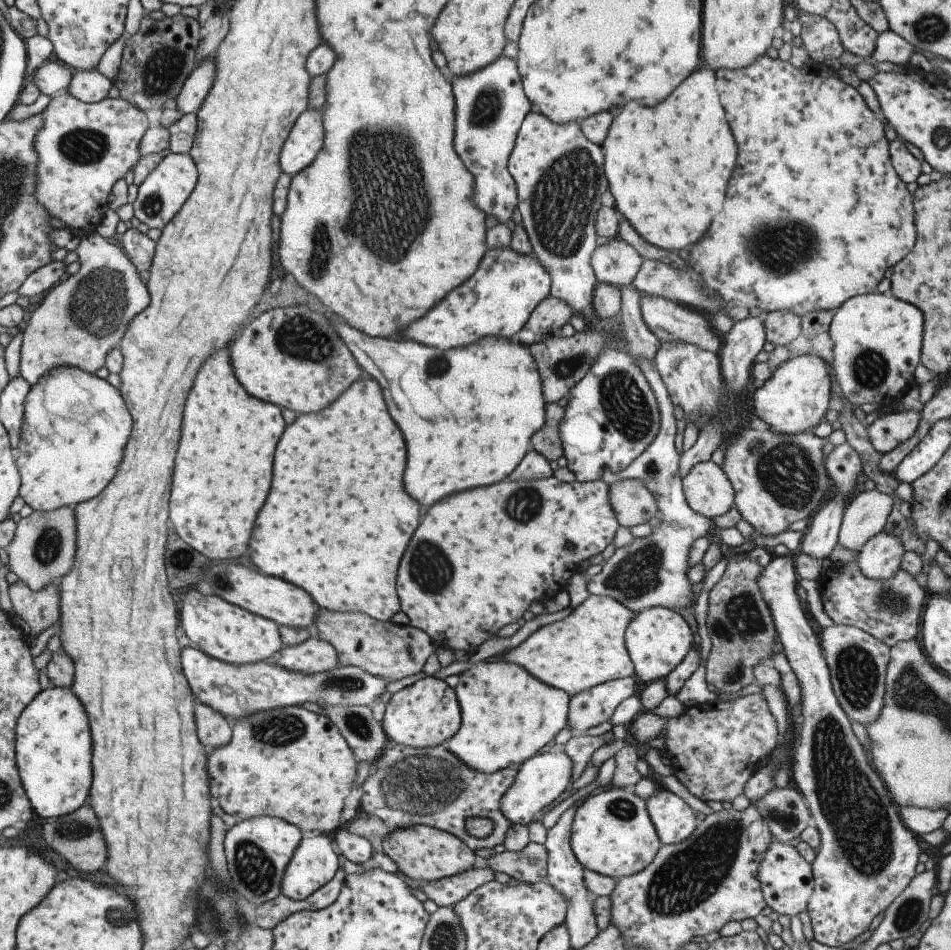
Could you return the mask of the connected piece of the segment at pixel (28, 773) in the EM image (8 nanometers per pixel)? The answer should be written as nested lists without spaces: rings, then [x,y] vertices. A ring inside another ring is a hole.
[[[69,687],[40,690],[19,714],[14,729],[16,770],[37,816],[51,820],[80,808],[92,782],[91,736],[85,710]]]

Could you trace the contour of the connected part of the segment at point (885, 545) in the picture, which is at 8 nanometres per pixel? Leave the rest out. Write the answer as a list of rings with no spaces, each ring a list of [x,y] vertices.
[[[882,531],[865,542],[857,556],[856,566],[867,579],[889,581],[900,570],[904,552],[898,539]]]

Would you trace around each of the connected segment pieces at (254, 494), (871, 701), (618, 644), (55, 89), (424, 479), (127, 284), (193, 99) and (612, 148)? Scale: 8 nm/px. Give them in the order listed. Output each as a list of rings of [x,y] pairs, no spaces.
[[[219,350],[219,354],[203,362],[183,410],[181,440],[175,456],[168,504],[169,524],[185,544],[216,562],[233,560],[247,553],[255,516],[263,506],[269,490],[273,450],[285,429],[281,409],[277,405],[247,394],[237,382],[228,352]]]
[[[839,624],[821,630],[820,648],[830,675],[832,692],[847,719],[851,718],[863,726],[875,721],[883,707],[890,649],[869,634],[863,633],[863,630]]]
[[[588,595],[587,599],[563,620],[541,626],[516,648],[511,648],[502,655],[494,655],[483,661],[512,663],[523,668],[531,674],[532,678],[543,682],[543,685],[561,690],[571,698],[596,685],[634,675],[634,669],[624,646],[624,631],[632,617],[633,614],[615,600],[600,595]]]
[[[46,61],[33,74],[32,82],[40,94],[56,97],[68,90],[72,76],[72,70],[63,63]]]
[[[325,316],[335,334],[345,343],[345,346],[349,348],[349,352],[355,357],[357,364],[369,376],[371,379],[375,379],[381,394],[383,402],[385,402],[385,408],[389,410],[393,422],[399,426],[399,430],[403,432],[403,438],[405,438],[405,446],[407,446],[407,464],[405,464],[405,472],[403,472],[403,488],[405,492],[415,500],[419,502],[419,506],[423,508],[429,508],[433,506],[435,502],[439,502],[441,498],[449,496],[449,494],[455,494],[455,492],[461,492],[465,488],[479,488],[479,486],[489,486],[489,484],[495,484],[495,482],[503,481],[509,477],[509,474],[519,465],[519,462],[525,456],[525,453],[530,448],[530,438],[545,424],[545,400],[543,400],[543,394],[541,390],[541,378],[539,378],[539,372],[537,372],[537,364],[535,360],[531,358],[531,352],[527,346],[523,344],[513,344],[509,338],[499,338],[499,336],[485,336],[485,338],[479,338],[477,342],[465,346],[465,348],[451,348],[451,350],[439,350],[439,348],[429,348],[419,342],[413,340],[403,340],[403,338],[395,337],[377,337],[371,338],[359,330],[351,328],[345,321],[337,316],[328,318]]]
[[[95,231],[79,235],[79,244],[73,250],[78,255],[79,271],[61,284],[53,286],[43,296],[41,304],[26,312],[22,329],[19,375],[31,388],[51,370],[70,367],[94,375],[104,366],[104,357],[123,336],[129,318],[139,314],[147,306],[147,290],[141,284],[138,273],[127,256],[107,239],[98,236]]]
[[[212,56],[201,62],[185,80],[176,97],[176,110],[182,115],[196,114],[199,110],[214,78],[214,61]]]
[[[704,67],[691,74],[659,106],[645,108],[626,102],[607,128],[600,147],[608,190],[615,200],[615,210],[623,214],[633,230],[653,246],[667,251],[687,249],[697,242],[713,216],[719,214],[725,186],[735,166],[735,142],[725,122],[723,108],[715,92],[714,71]]]

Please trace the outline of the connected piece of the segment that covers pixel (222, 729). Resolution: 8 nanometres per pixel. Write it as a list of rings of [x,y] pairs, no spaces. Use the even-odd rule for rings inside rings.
[[[202,703],[194,706],[193,714],[198,740],[205,748],[215,749],[228,742],[232,734],[231,720]]]

